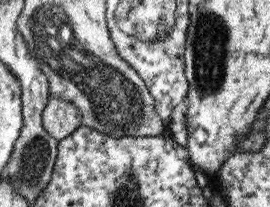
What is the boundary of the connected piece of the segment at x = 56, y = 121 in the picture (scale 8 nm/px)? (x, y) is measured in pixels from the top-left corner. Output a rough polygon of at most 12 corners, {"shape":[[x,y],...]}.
{"shape":[[52,93],[43,129],[60,141],[82,125],[82,112]]}

